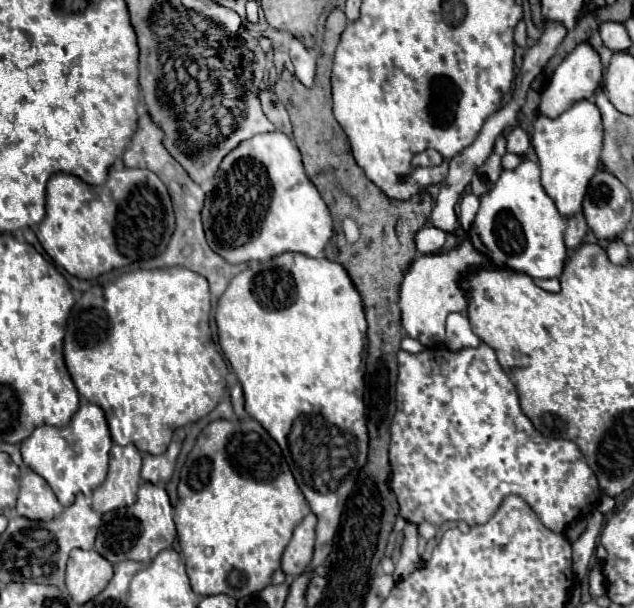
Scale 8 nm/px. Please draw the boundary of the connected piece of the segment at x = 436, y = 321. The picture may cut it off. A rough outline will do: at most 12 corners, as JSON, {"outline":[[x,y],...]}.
{"outline":[[468,238],[420,256],[400,286],[402,328],[426,348],[466,312],[458,280],[486,258]]}

